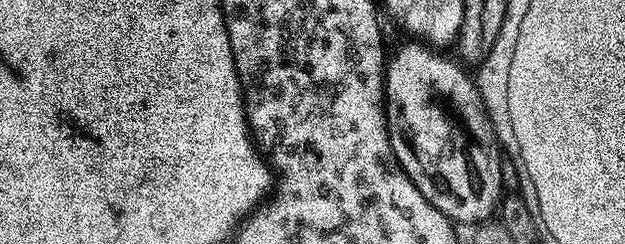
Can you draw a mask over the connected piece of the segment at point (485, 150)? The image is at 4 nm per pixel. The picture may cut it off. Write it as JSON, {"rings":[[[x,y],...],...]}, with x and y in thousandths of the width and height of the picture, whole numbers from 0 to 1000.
{"rings":[[[674,172],[650,176],[656,180],[646,184],[632,230],[629,217],[618,266],[618,406],[630,520],[624,545],[630,639],[698,861],[709,869],[728,922],[770,922],[792,881],[806,775],[800,713],[803,623],[765,348],[731,242],[718,246],[714,221]]]}

